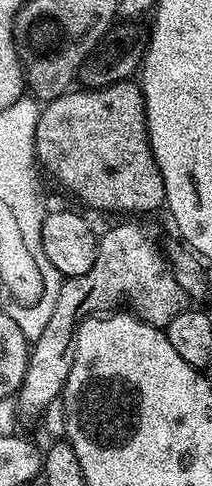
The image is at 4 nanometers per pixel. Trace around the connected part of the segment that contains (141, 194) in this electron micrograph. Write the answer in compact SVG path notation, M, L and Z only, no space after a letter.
M123 81L113 83L107 87L96 87L93 89L71 89L65 95L58 95L49 100L39 110L38 124L36 125L36 137L34 138L34 154L37 162L46 166L46 171L66 191L71 191L80 202L94 211L154 211L160 208L166 201L166 190L164 189L164 177L156 165L156 157L152 153L150 134L146 128L146 102L141 86L134 81Z

